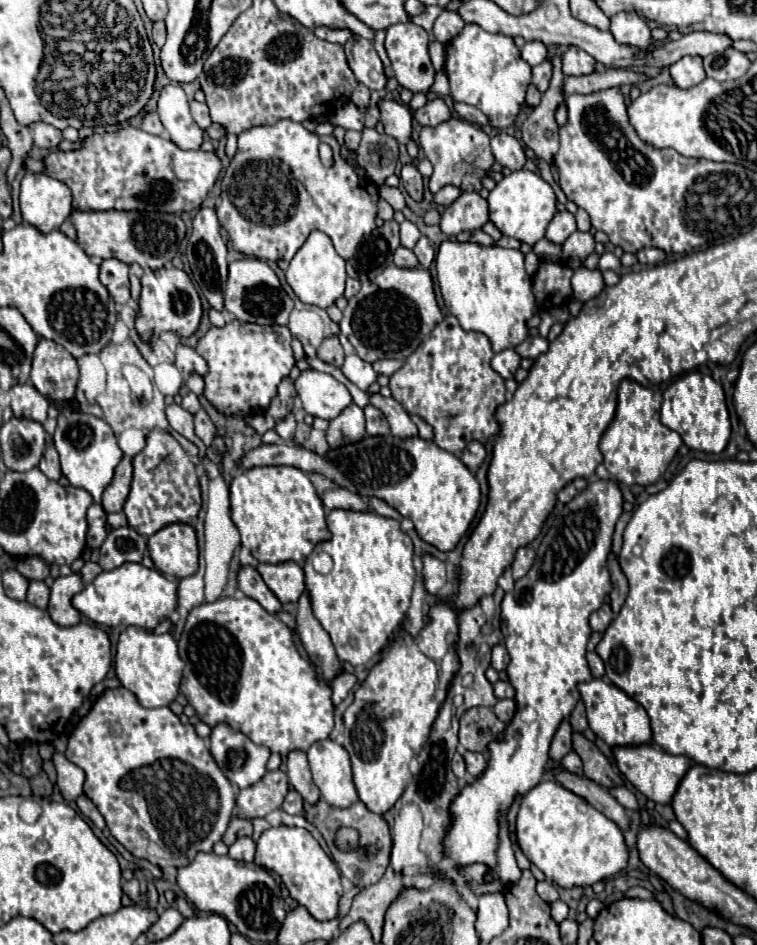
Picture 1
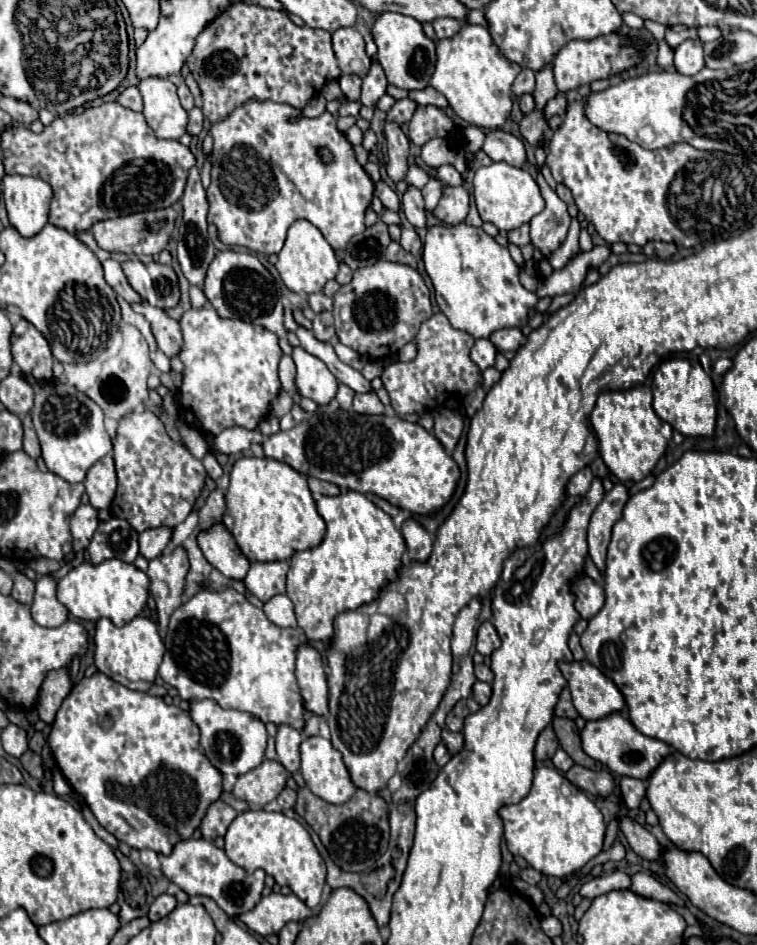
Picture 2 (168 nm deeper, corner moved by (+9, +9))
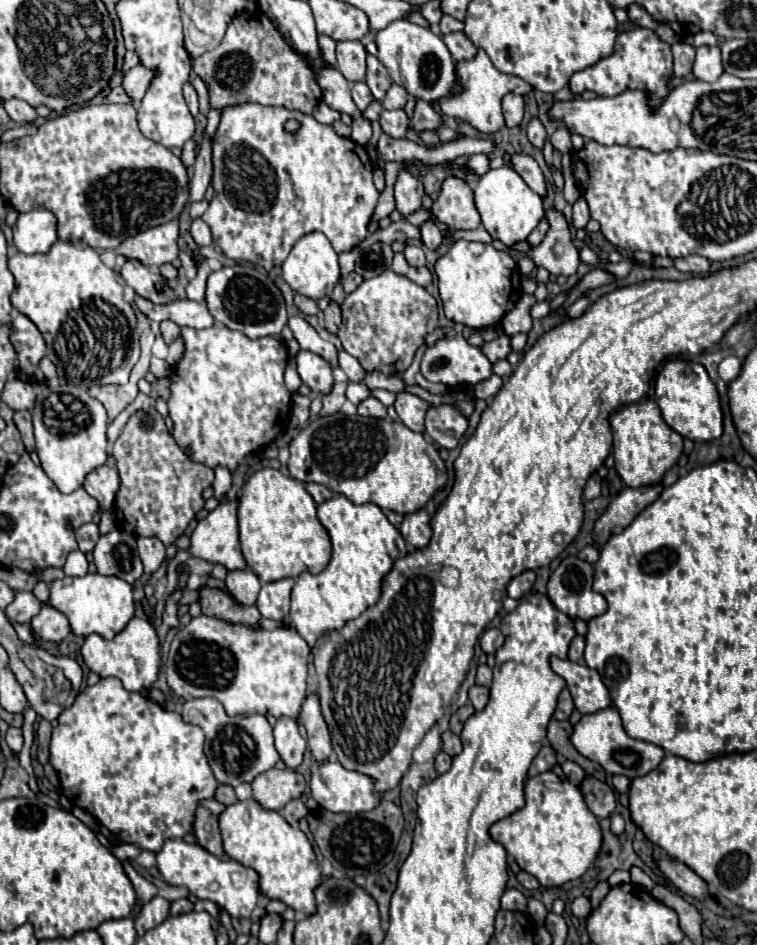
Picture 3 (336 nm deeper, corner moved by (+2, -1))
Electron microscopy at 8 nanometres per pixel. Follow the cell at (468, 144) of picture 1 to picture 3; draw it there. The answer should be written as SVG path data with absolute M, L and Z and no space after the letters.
M416 100L416 108L414 108L414 118L412 118L412 128L416 132L422 132L422 130L436 130L442 126L442 120L440 116L434 112L432 104L424 102L424 100Z

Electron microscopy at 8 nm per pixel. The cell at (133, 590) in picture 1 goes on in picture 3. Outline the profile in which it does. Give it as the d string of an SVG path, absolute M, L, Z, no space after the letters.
M86 574L82 578L62 578L50 582L50 596L48 604L62 612L70 628L76 636L88 636L88 634L100 634L106 640L114 638L134 616L134 594L132 586L124 580L118 580L116 576L102 576L102 574Z

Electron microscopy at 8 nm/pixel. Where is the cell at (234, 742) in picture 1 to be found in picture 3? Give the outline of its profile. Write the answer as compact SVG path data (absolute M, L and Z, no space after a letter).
M194 698L182 704L182 720L188 724L196 724L206 734L204 754L208 756L210 768L220 784L238 786L242 782L252 782L258 774L274 768L274 764L280 760L274 738L272 738L272 726L268 724L266 716L262 714L238 714L228 716L222 708L222 704L214 698Z

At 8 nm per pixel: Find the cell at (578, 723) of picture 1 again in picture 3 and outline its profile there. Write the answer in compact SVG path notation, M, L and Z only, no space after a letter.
M564 688L558 696L558 704L556 704L556 712L554 712L554 718L556 720L568 720L568 716L572 714L574 710L574 704L572 704L572 696L570 692Z

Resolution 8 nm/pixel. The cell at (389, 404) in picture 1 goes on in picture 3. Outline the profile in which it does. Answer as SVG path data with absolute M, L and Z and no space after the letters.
M290 316L288 318L288 326L290 326L290 330L292 330L292 334L298 340L302 350L310 350L314 354L320 354L332 366L338 364L338 354L336 354L334 344L324 340L302 316Z

